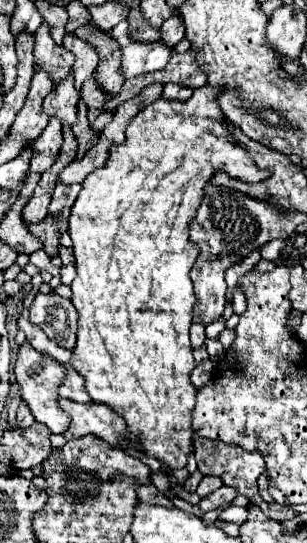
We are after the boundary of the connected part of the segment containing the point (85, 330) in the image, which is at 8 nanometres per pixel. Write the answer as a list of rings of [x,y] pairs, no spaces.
[[[202,86],[198,90],[194,90],[192,98],[186,102],[178,102],[178,100],[166,100],[166,98],[158,98],[156,102],[152,102],[150,106],[146,106],[142,112],[136,114],[136,118],[132,118],[130,126],[126,128],[126,142],[120,146],[112,146],[108,164],[102,170],[96,170],[94,174],[90,174],[84,182],[82,182],[82,190],[72,206],[72,214],[68,218],[70,222],[70,236],[74,240],[74,258],[76,258],[76,272],[78,276],[74,278],[74,282],[70,284],[72,288],[72,304],[80,314],[80,322],[78,322],[78,342],[76,348],[72,352],[72,360],[70,364],[74,366],[74,370],[86,380],[86,392],[90,394],[90,398],[98,404],[106,404],[108,408],[112,408],[116,414],[120,414],[126,420],[126,426],[132,434],[136,434],[138,438],[138,446],[142,446],[142,450],[146,450],[148,456],[154,456],[162,462],[166,462],[170,468],[184,468],[188,454],[192,450],[192,410],[196,404],[196,390],[190,382],[190,374],[194,370],[194,358],[192,358],[192,346],[190,346],[190,338],[188,338],[188,330],[192,326],[190,322],[190,310],[194,306],[194,292],[192,292],[192,280],[190,280],[190,270],[198,258],[198,244],[190,242],[188,238],[188,226],[196,216],[196,210],[206,194],[206,184],[210,182],[210,178],[224,170],[226,174],[230,174],[232,178],[244,180],[244,182],[260,182],[264,178],[270,176],[268,170],[260,170],[256,168],[256,162],[250,158],[250,154],[234,140],[234,136],[230,134],[230,130],[224,126],[226,116],[222,114],[220,106],[218,106],[218,96],[220,96],[222,88],[220,86]]]

